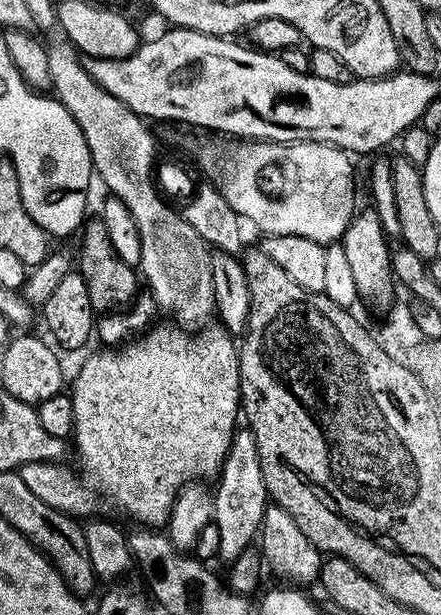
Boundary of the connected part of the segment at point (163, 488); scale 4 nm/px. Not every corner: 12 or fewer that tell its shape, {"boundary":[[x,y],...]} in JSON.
{"boundary":[[218,322],[80,366],[73,452],[18,469],[66,516],[159,530],[241,420]]}

